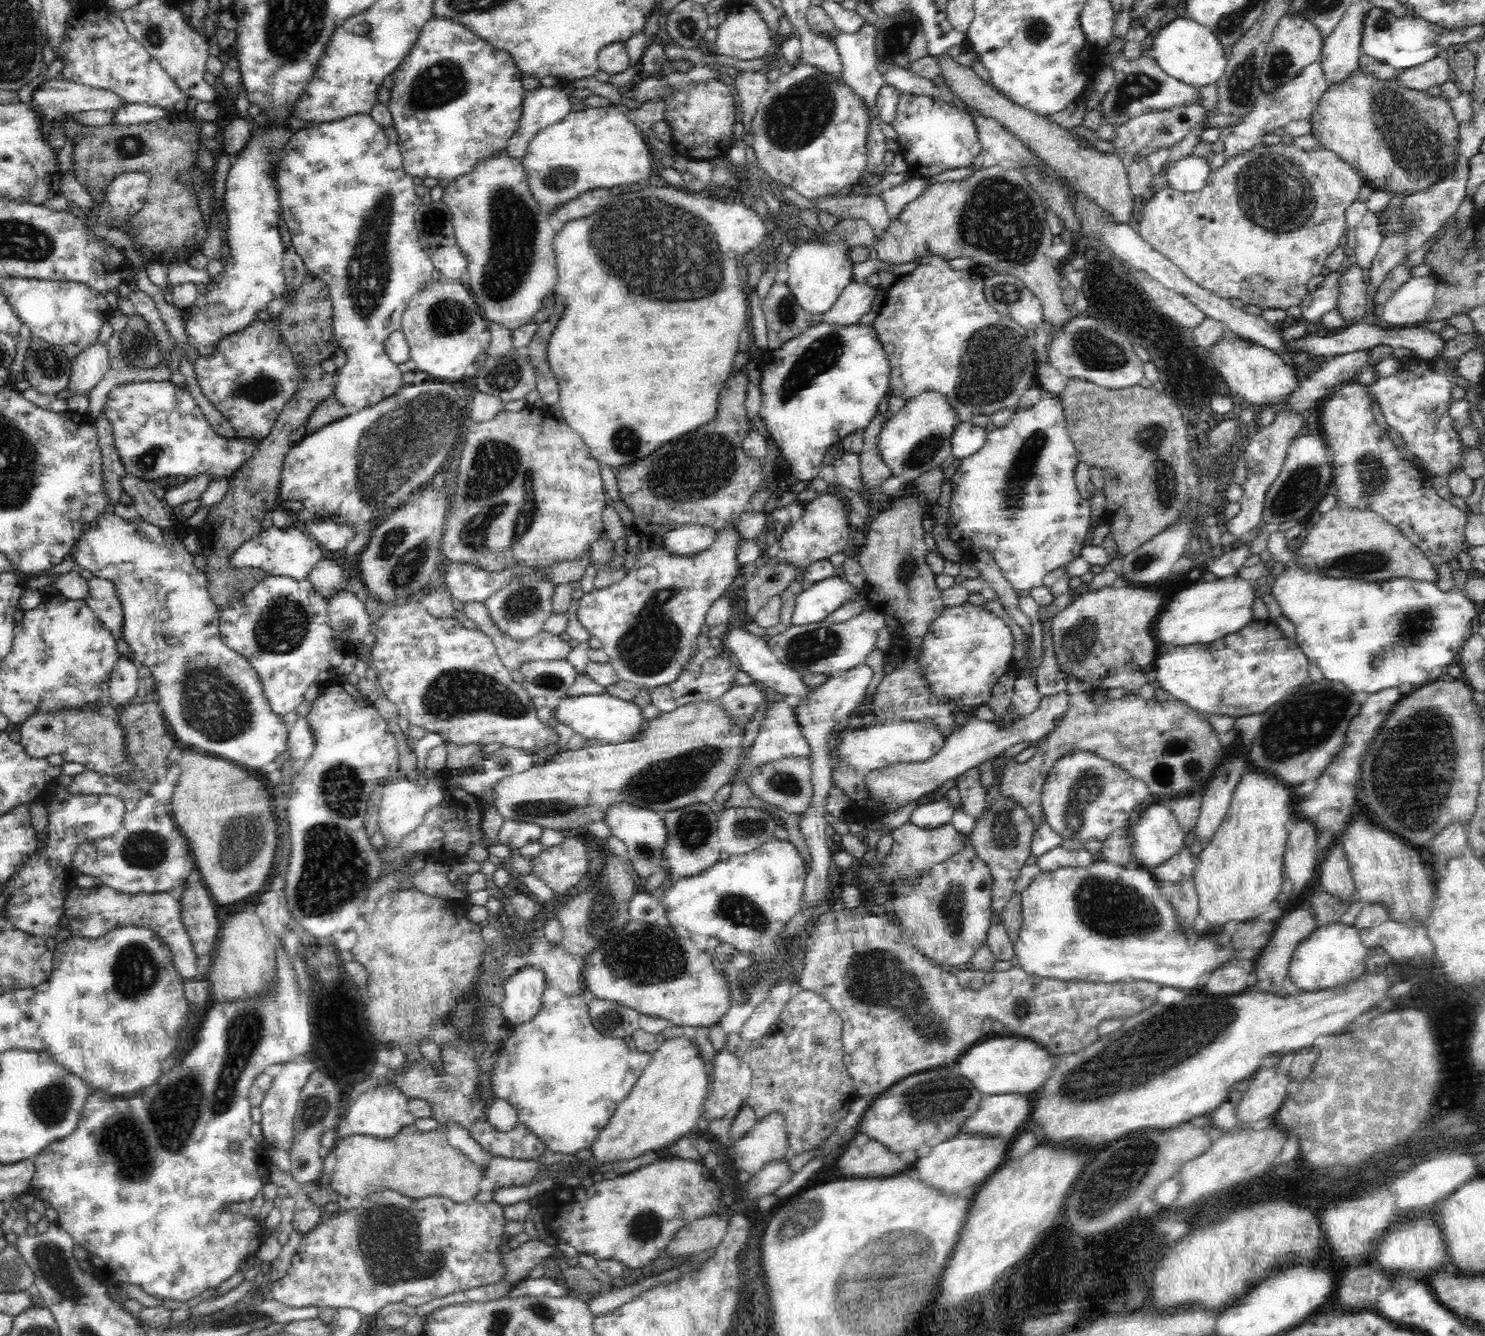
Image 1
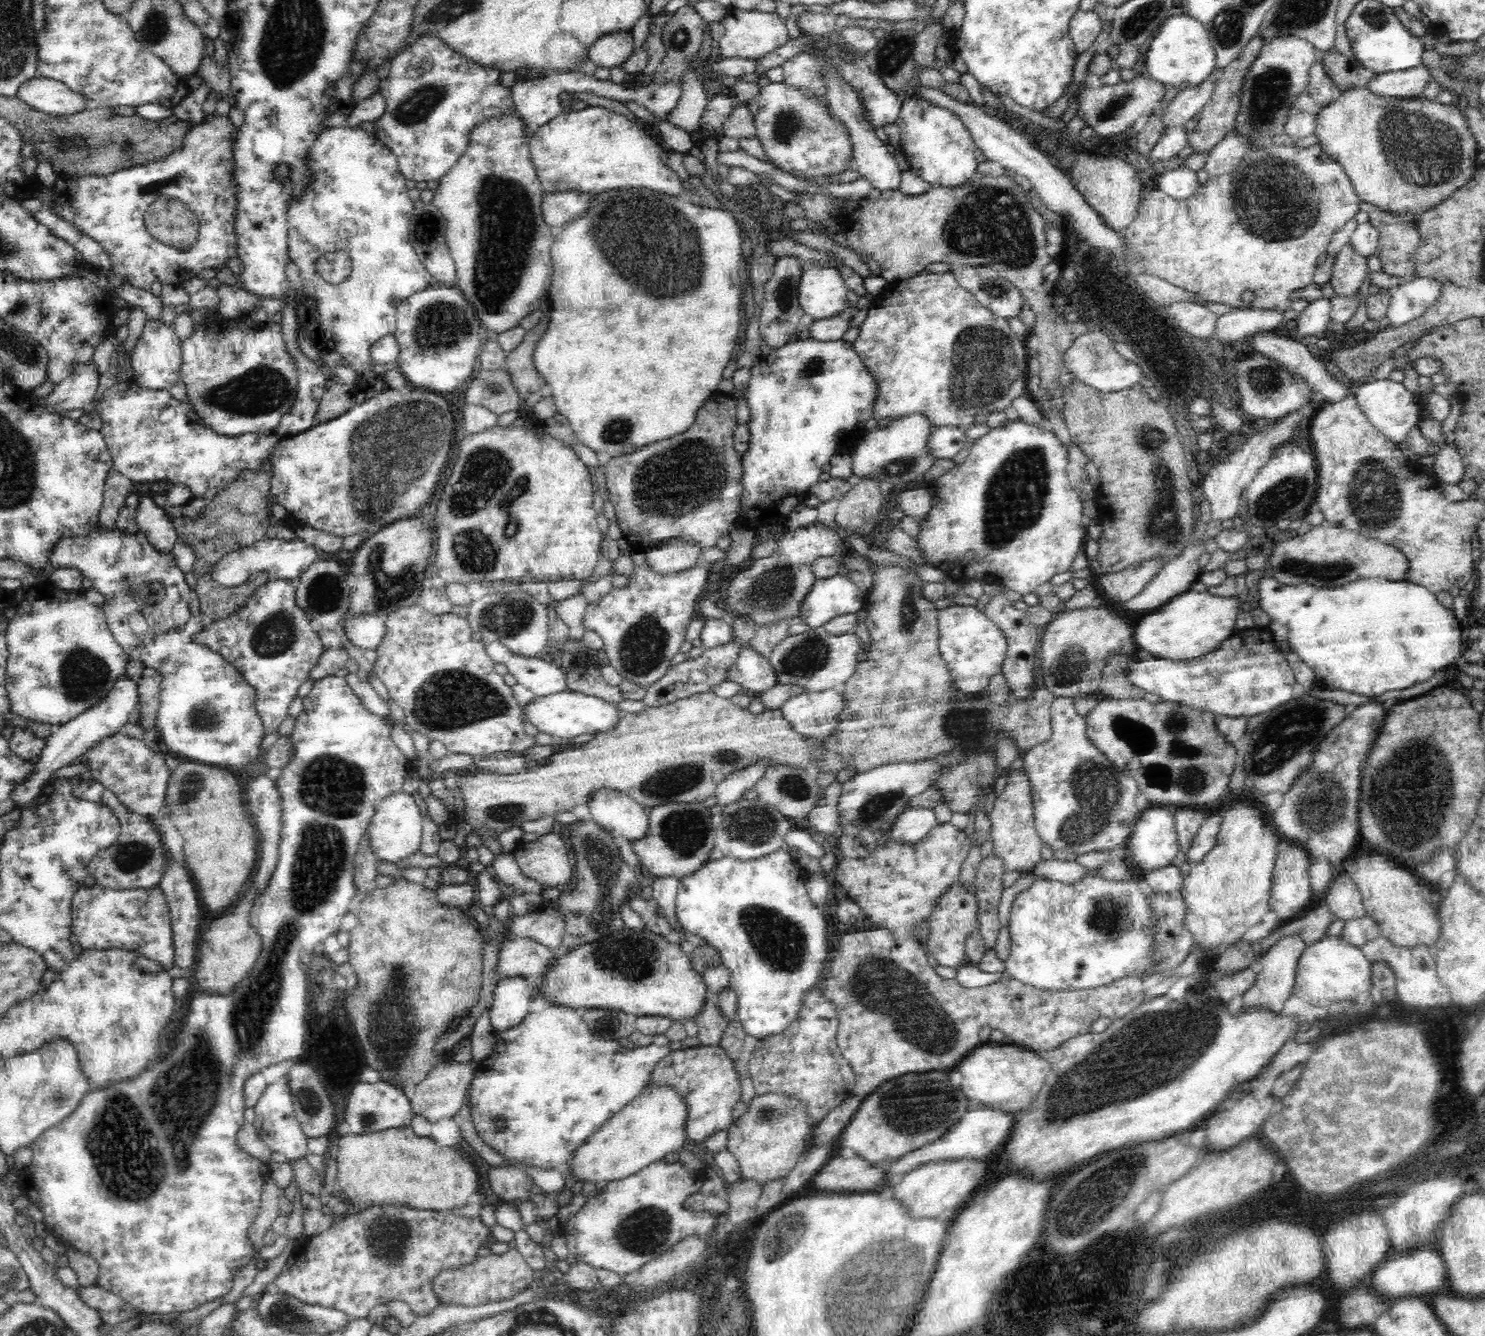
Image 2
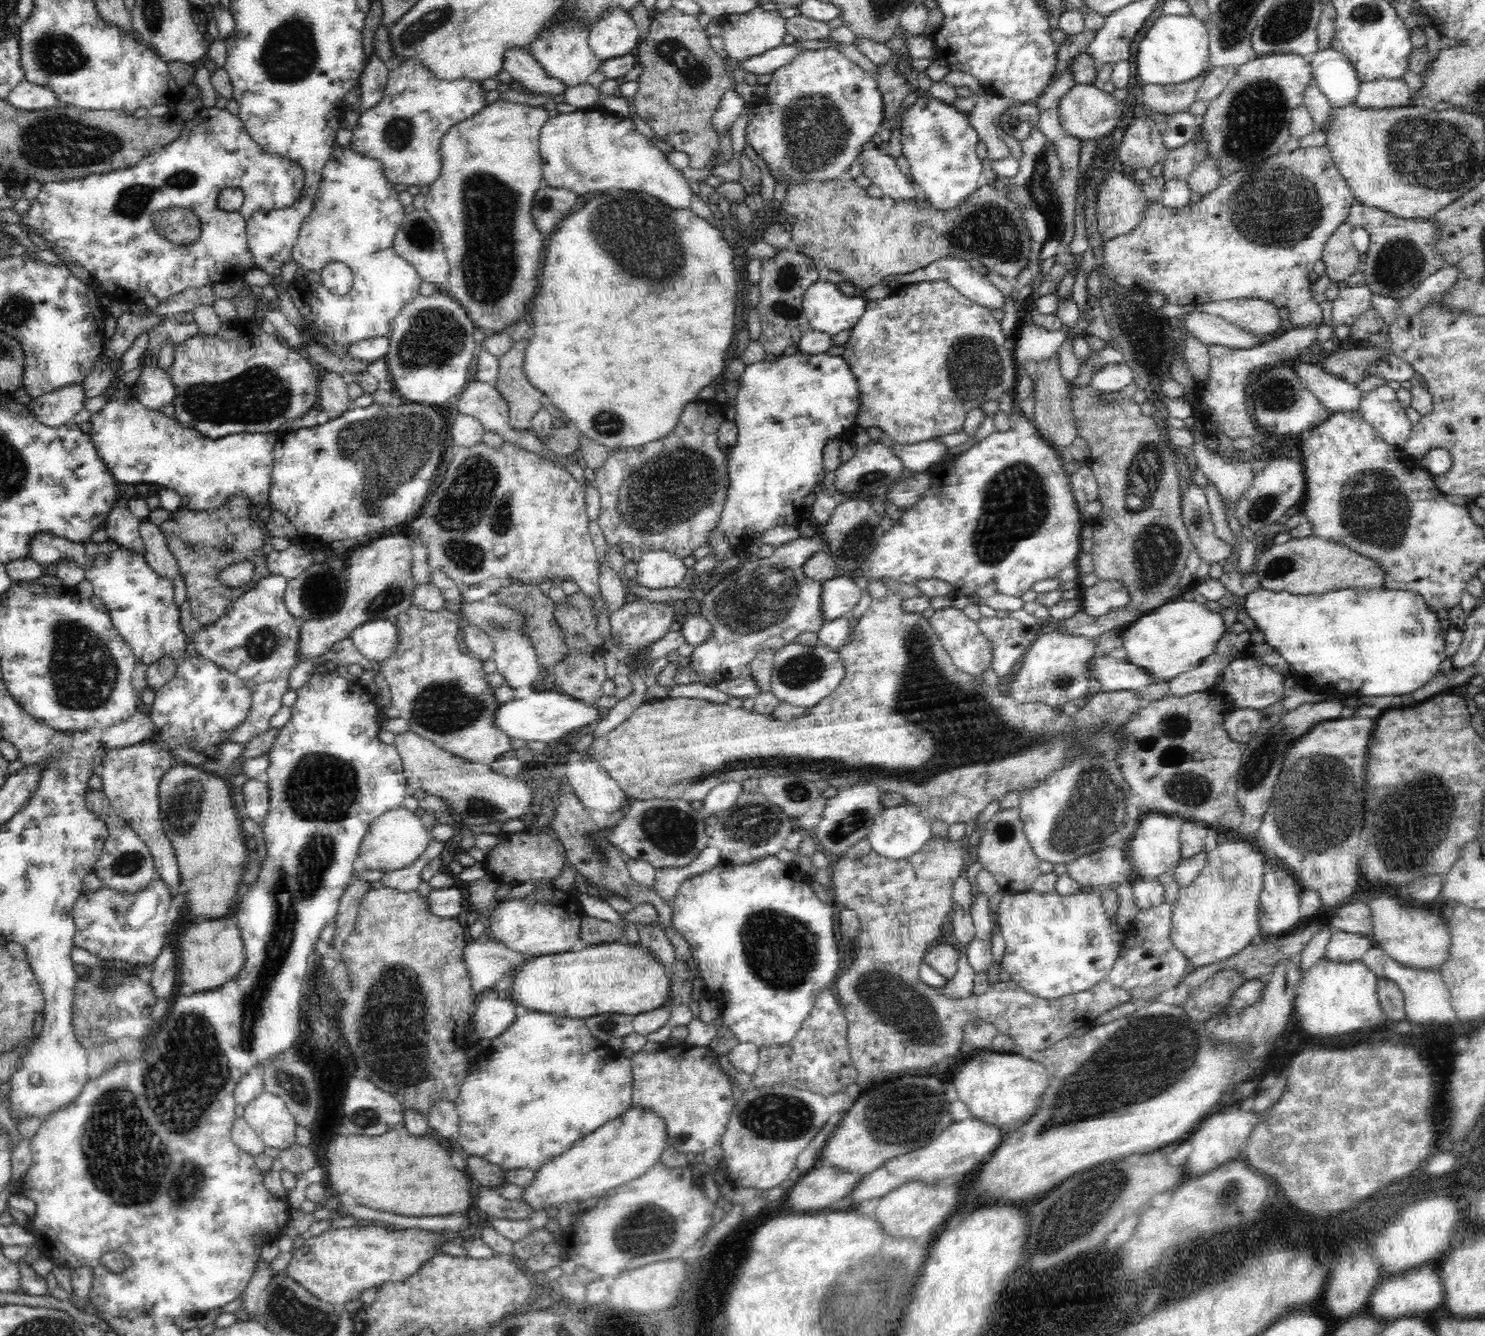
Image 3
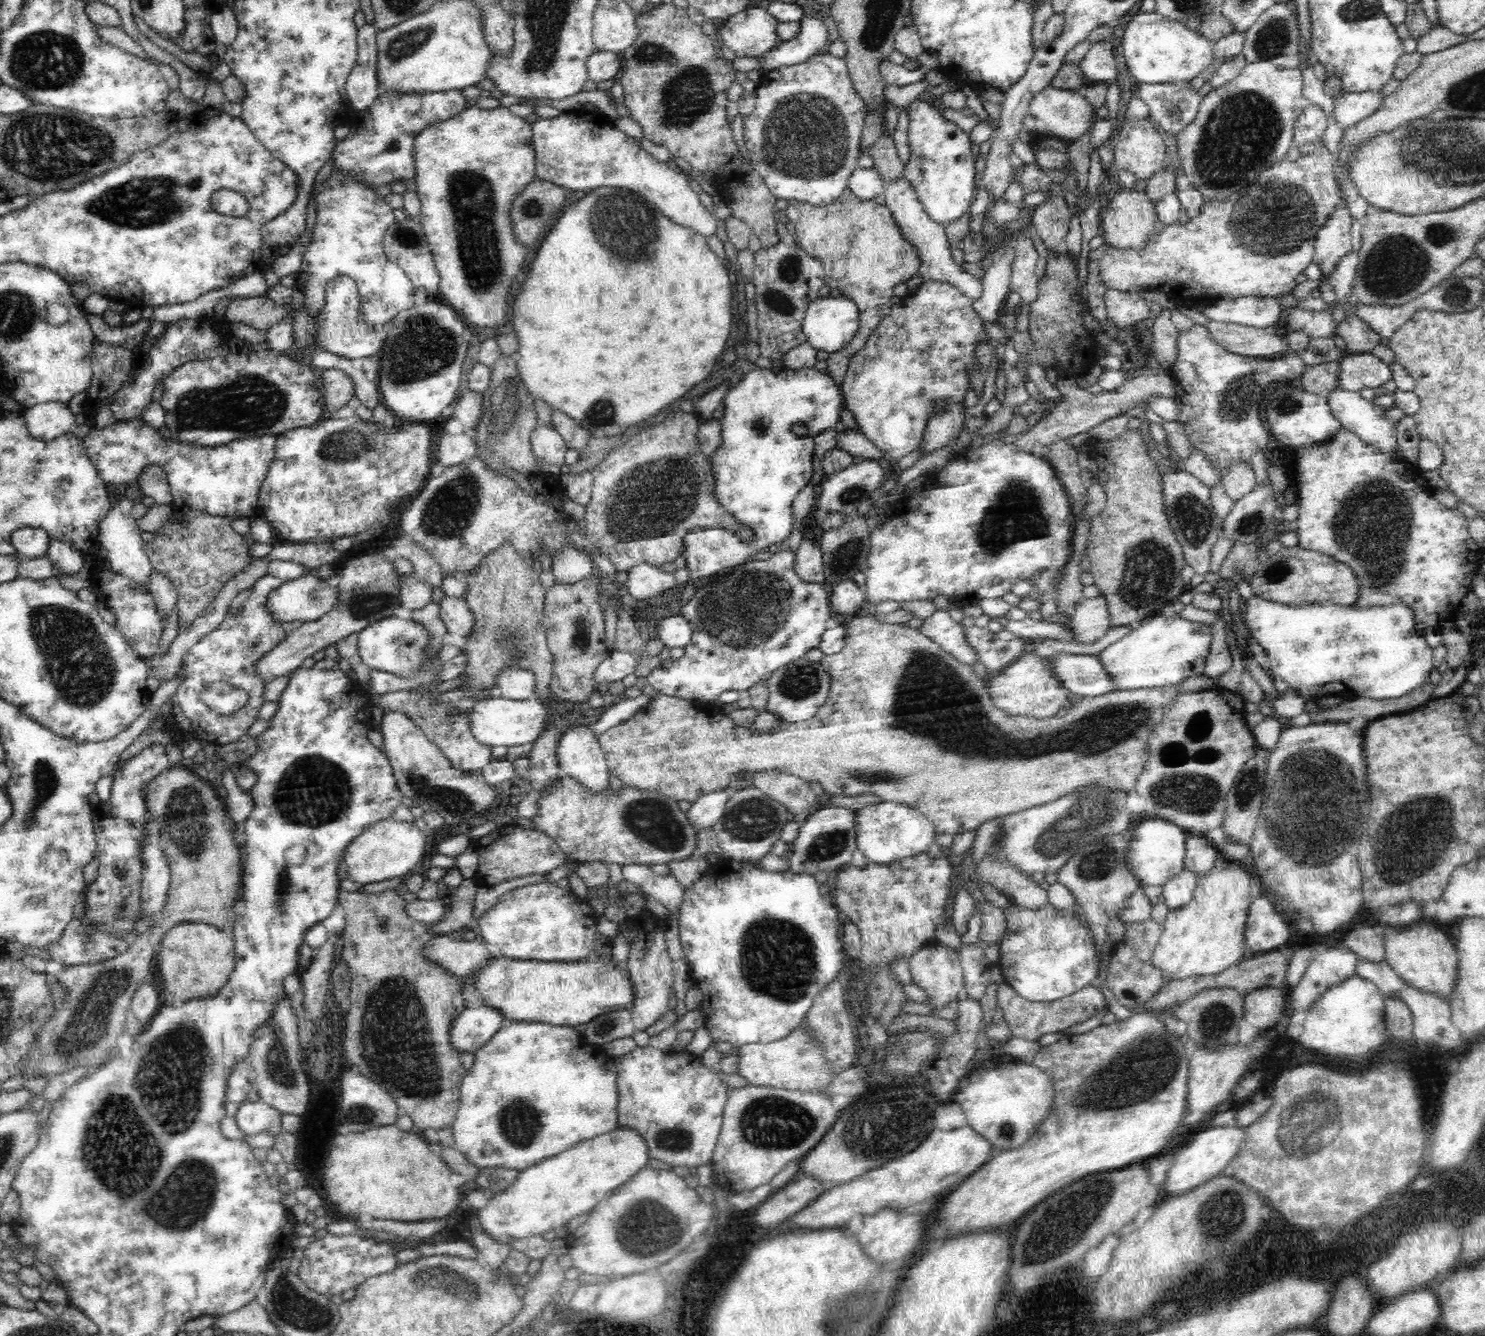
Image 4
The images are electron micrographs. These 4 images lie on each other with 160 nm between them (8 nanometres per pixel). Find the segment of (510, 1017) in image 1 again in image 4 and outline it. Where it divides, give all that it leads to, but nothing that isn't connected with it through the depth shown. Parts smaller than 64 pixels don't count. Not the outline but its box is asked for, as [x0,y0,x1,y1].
[449,1007,504,1052]

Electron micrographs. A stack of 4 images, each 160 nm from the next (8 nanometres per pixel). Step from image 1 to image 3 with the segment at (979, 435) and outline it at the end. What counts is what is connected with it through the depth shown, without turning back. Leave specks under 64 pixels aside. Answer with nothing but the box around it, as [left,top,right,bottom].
[892,439,949,472]

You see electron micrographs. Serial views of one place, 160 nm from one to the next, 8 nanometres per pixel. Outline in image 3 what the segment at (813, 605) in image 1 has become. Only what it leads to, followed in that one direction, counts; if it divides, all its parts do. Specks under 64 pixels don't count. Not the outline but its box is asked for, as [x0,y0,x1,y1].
[822,574,860,621]

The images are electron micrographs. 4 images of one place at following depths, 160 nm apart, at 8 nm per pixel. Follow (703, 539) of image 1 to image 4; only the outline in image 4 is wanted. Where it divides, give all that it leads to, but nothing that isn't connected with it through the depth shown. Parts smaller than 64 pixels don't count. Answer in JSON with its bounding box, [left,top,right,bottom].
[622,562,677,600]

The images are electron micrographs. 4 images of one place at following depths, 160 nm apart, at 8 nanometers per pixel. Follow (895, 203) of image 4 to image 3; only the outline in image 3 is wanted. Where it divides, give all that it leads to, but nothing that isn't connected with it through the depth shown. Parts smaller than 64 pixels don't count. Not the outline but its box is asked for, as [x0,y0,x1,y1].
[857,138,1004,309]

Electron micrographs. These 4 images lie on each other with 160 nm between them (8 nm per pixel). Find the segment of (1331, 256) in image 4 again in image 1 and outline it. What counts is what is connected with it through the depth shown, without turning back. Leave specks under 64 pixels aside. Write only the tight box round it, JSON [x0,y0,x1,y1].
[1337,262,1368,326]

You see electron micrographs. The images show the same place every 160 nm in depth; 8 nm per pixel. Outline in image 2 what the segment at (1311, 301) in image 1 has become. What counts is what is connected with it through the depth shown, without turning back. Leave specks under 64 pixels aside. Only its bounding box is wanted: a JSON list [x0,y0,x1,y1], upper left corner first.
[1286,296,1332,341]

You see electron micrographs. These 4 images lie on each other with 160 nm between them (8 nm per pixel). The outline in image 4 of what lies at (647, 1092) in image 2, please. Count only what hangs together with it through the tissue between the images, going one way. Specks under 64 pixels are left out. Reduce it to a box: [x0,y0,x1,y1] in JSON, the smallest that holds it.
[478,1128,653,1244]

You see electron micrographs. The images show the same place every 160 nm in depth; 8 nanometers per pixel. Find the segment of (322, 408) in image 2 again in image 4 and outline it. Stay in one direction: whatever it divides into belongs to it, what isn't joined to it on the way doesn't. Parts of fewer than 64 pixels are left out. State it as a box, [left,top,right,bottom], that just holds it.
[322,369,355,413]

